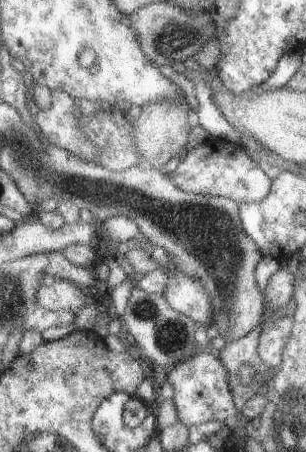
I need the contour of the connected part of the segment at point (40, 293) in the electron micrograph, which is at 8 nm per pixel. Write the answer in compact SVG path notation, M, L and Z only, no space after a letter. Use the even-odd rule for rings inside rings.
M56 279L50 286L43 283L34 292L34 304L42 310L56 311L70 308L75 314L81 307L94 304L94 298L85 289L71 284L65 279Z

